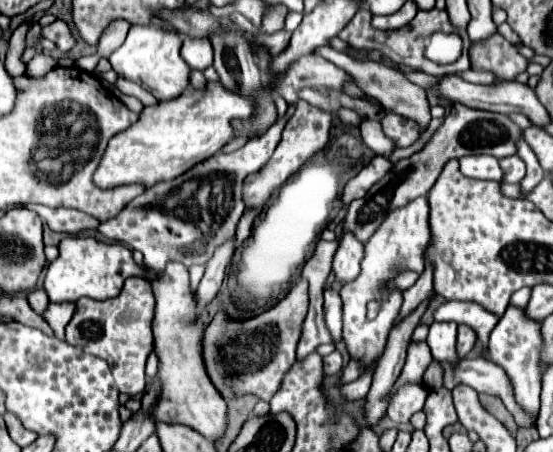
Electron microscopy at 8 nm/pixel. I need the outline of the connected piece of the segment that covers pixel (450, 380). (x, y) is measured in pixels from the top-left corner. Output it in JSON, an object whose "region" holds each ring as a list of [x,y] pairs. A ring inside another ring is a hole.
{"region":[[[463,359],[461,363],[457,363],[455,371],[449,363],[443,363],[443,369],[445,369],[443,383],[447,389],[453,389],[459,383],[465,383],[465,385],[473,387],[477,393],[495,395],[503,401],[507,411],[515,417],[515,423],[519,429],[535,427],[537,417],[533,417],[533,413],[525,413],[525,409],[521,409],[521,405],[517,405],[517,401],[513,397],[511,381],[499,365],[485,361],[485,359]]]}

